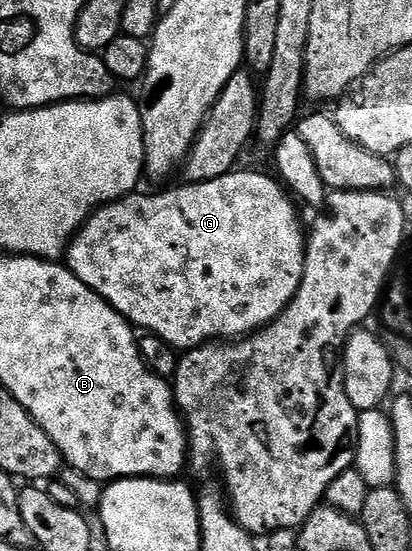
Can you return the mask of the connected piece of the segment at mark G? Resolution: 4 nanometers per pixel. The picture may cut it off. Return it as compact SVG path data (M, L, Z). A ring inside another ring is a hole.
M226 172L221 178L203 180L199 184L183 182L180 188L171 188L168 192L159 192L156 196L139 196L132 194L113 200L103 207L95 209L91 217L75 234L70 247L65 253L65 263L85 286L89 286L105 302L120 312L136 329L152 336L165 338L177 350L200 348L208 342L231 342L236 338L249 336L267 325L274 323L280 314L293 302L301 280L305 274L307 257L307 236L303 224L299 221L299 212L295 209L296 201L289 195L288 189L274 175L266 176L263 172Z

